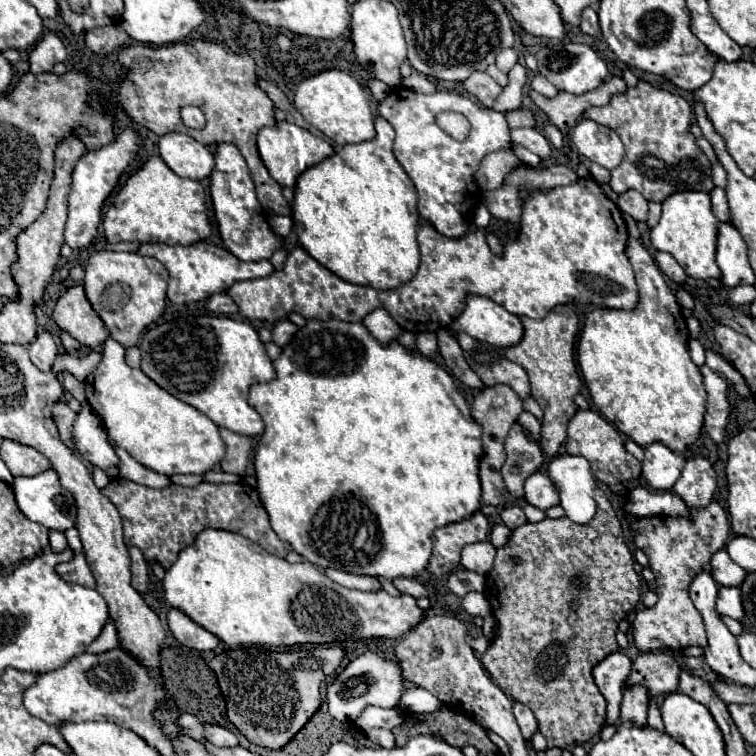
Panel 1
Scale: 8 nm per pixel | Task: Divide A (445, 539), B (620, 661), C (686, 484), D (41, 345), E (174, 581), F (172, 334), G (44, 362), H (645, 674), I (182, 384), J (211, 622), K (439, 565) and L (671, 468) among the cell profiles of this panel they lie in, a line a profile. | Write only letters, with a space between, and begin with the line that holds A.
A K
B
C
D G
E J
F I
H
L

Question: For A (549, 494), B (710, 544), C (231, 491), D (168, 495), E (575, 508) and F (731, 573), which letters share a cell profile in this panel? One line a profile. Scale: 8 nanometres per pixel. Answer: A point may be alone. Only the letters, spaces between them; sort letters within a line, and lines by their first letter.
A
B
C D
E
F

